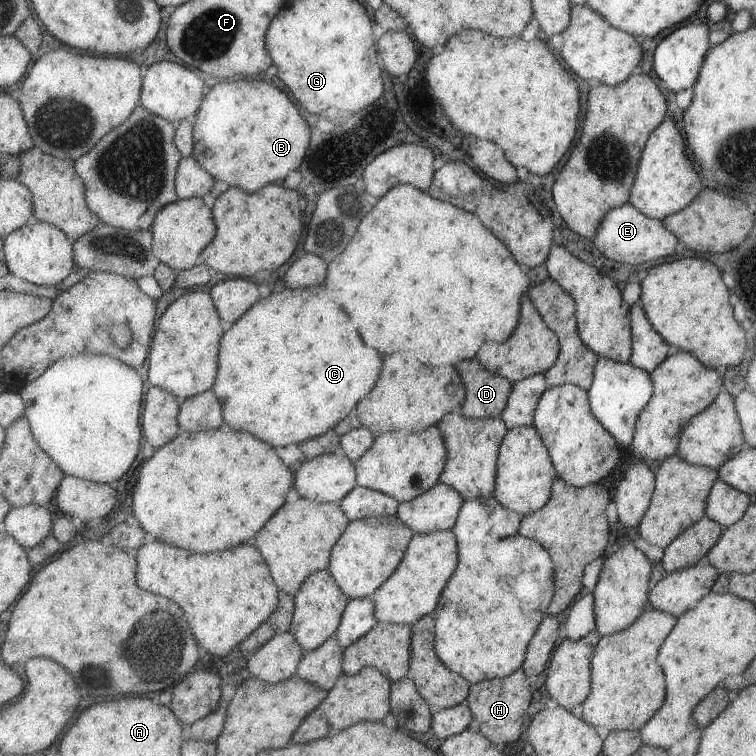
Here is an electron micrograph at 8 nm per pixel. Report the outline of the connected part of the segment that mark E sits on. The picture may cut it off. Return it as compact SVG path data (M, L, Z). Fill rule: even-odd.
M628 202L612 208L602 216L601 222L593 235L595 248L609 260L624 265L637 265L665 258L677 252L681 247L677 237L669 232L660 220L649 218L633 208Z

